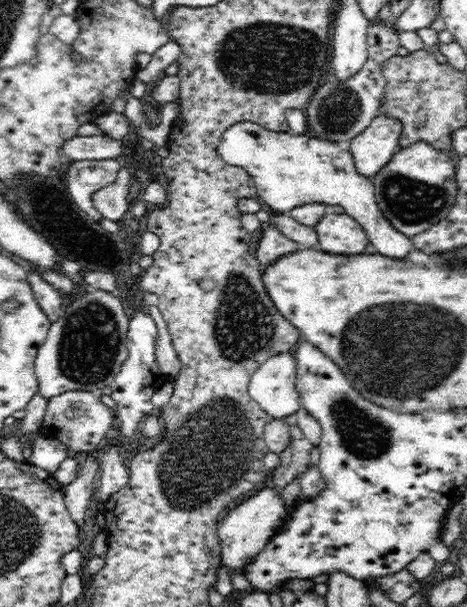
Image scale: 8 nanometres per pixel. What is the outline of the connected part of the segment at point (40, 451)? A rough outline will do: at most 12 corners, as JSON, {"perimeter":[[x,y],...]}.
{"perimeter":[[40,436],[32,445],[30,464],[53,473],[69,458],[56,439]]}

